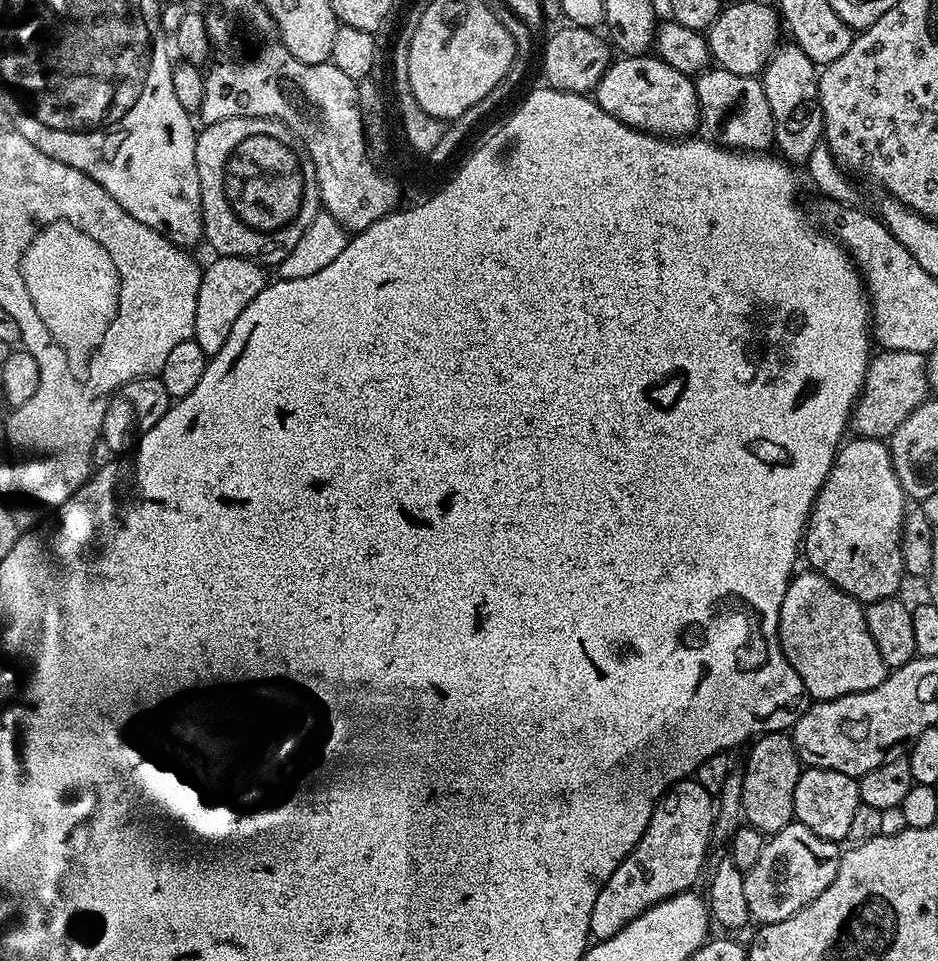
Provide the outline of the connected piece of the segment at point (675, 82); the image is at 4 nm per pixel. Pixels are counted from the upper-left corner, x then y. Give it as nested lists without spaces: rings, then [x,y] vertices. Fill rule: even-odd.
[[[655,54],[621,55],[613,59],[606,74],[597,82],[594,99],[606,114],[618,118],[628,128],[665,138],[688,138],[702,124],[695,84],[693,77],[674,70],[674,66]]]

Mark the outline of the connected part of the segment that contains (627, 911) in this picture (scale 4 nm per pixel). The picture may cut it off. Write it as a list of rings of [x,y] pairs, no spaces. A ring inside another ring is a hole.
[[[694,778],[673,784],[656,803],[654,814],[632,853],[610,874],[606,886],[602,886],[598,902],[594,902],[594,914],[590,914],[591,939],[614,938],[614,934],[655,904],[689,891],[704,868],[708,843],[713,843],[713,819],[713,793],[707,792]]]

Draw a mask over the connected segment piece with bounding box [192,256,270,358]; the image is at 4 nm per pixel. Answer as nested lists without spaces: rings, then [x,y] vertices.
[[[216,256],[213,261],[200,274],[192,335],[192,339],[202,346],[209,358],[226,346],[226,338],[230,338],[230,330],[234,322],[238,322],[238,314],[242,314],[242,310],[246,310],[246,306],[250,306],[250,302],[254,302],[254,298],[258,298],[260,291],[270,283],[269,277],[264,277],[265,269],[257,261],[248,260],[245,256]]]

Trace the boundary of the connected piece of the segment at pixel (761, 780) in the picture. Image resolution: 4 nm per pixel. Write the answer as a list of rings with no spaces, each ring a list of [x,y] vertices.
[[[787,731],[765,732],[747,749],[748,761],[744,764],[744,772],[740,776],[742,786],[742,810],[744,820],[758,831],[771,834],[782,830],[794,820],[794,786],[798,786],[798,778],[802,771],[800,755],[796,753],[796,747],[791,735]]]

